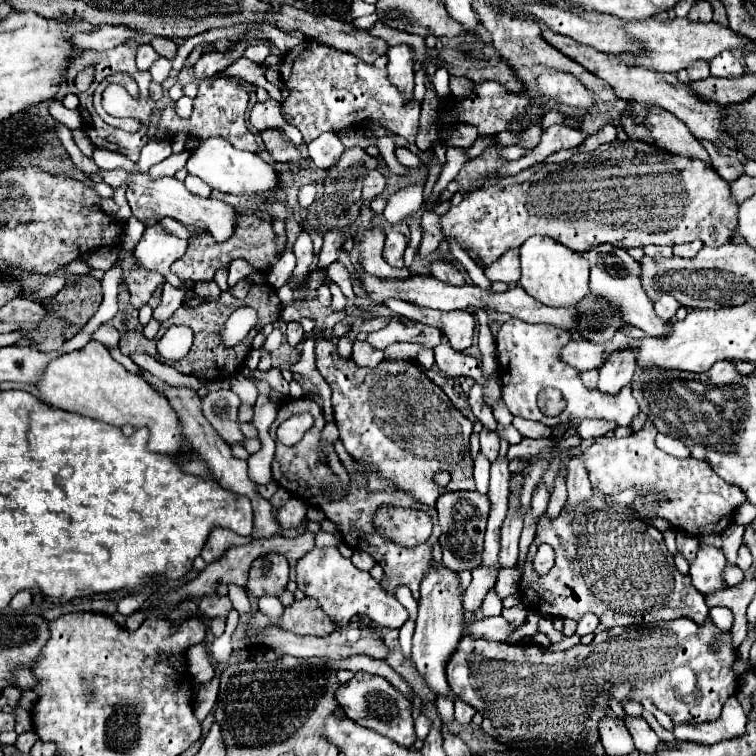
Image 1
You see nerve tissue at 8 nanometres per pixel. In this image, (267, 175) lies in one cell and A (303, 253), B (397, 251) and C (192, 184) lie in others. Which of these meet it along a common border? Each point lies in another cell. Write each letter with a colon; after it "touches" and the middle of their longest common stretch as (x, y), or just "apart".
A: apart
B: apart
C: touches (201, 180)

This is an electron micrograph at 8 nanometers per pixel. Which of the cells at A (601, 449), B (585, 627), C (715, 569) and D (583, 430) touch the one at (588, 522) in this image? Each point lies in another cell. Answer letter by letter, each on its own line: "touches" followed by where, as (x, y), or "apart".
A: touches (611, 495)
B: touches (592, 613)
C: touches (695, 588)
D: apart

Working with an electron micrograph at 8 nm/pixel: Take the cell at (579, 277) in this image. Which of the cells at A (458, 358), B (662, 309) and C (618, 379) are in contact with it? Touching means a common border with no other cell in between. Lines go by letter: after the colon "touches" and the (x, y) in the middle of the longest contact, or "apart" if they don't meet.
A: apart
B: apart
C: apart

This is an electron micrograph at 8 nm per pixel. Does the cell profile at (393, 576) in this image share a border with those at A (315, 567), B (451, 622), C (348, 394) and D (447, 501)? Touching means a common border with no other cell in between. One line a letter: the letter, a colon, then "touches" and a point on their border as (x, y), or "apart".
A: touches (385, 589)
B: touches (422, 580)
C: touches (404, 492)
D: touches (438, 525)

